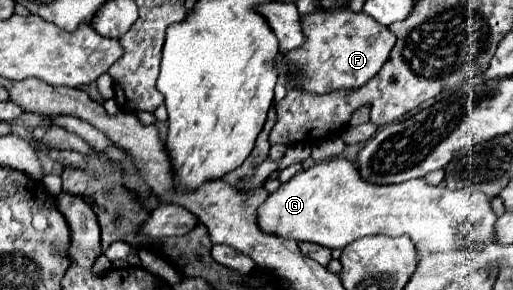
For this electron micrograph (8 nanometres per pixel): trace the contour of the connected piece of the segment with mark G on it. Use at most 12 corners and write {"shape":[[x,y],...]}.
{"shape":[[345,158],[257,210],[327,248],[407,234],[417,254],[493,244],[491,198],[423,178],[369,184]]}

